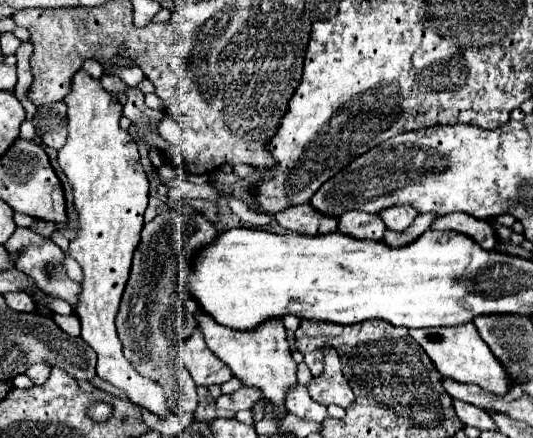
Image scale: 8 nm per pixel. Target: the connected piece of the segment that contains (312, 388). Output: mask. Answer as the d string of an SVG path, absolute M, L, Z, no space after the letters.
M325 348L325 372L317 378L313 378L307 384L307 392L309 396L323 404L337 404L341 408L347 408L353 402L353 390L349 386L349 382L345 380L343 372L341 372L341 362L337 358L337 350L333 348Z

